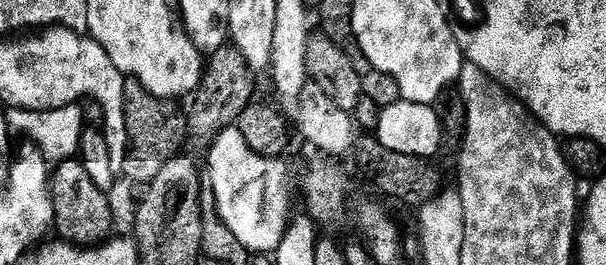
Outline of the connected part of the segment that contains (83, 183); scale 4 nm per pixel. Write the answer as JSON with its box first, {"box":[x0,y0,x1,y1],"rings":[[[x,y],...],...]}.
{"box":[51,159,115,246],"rings":[[[80,159],[65,160],[56,165],[51,176],[51,189],[56,216],[55,232],[61,235],[58,237],[78,246],[96,246],[105,243],[114,235],[115,213],[110,197],[95,184]]]}

